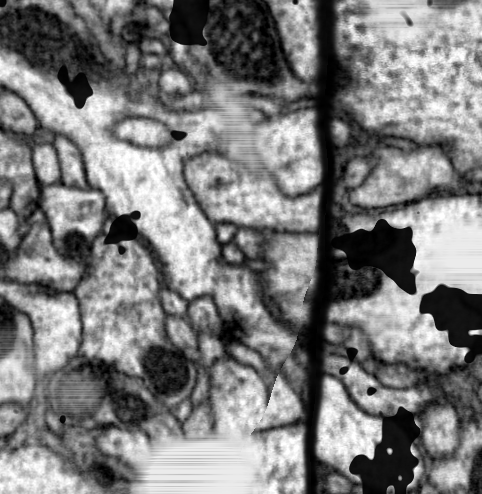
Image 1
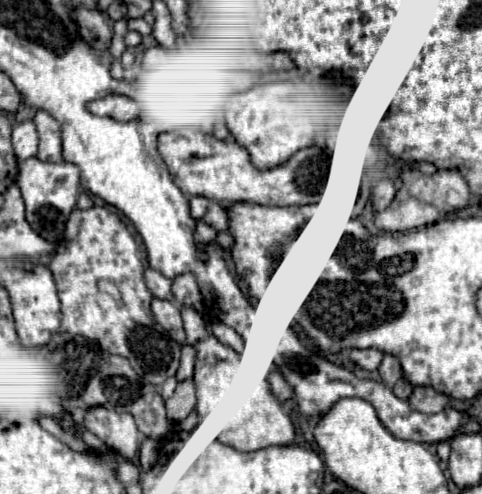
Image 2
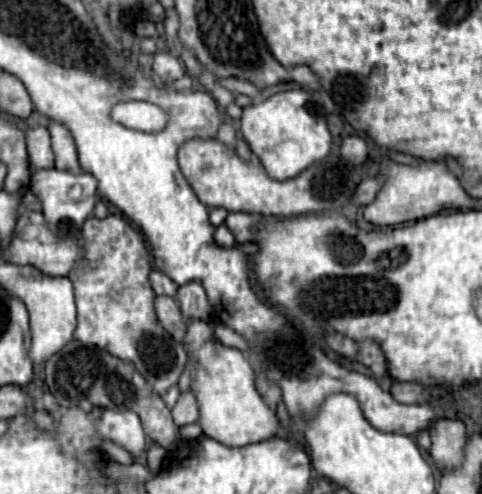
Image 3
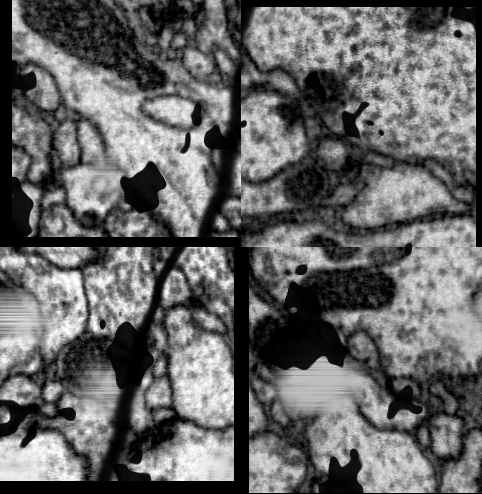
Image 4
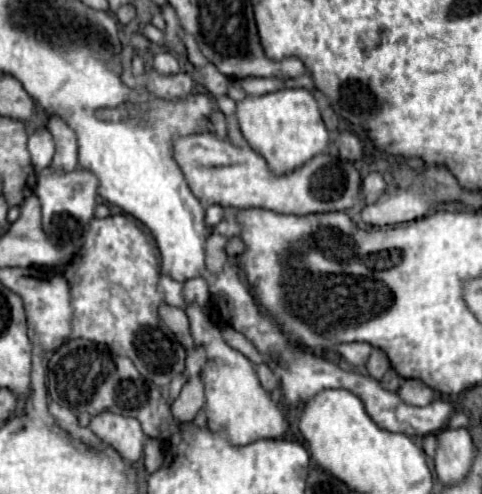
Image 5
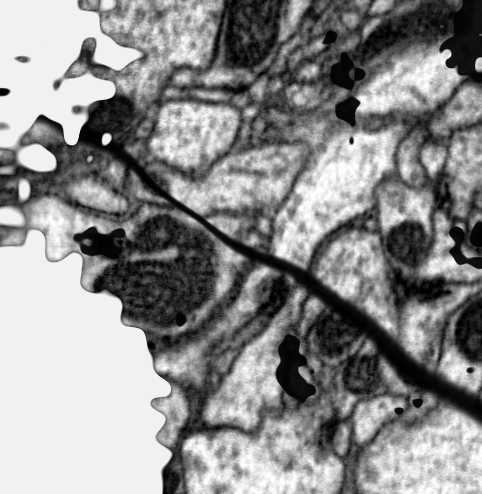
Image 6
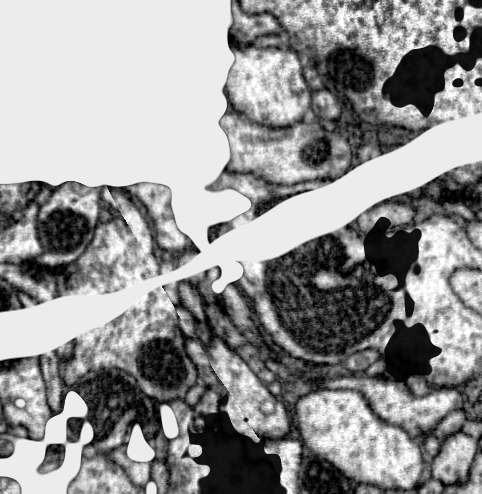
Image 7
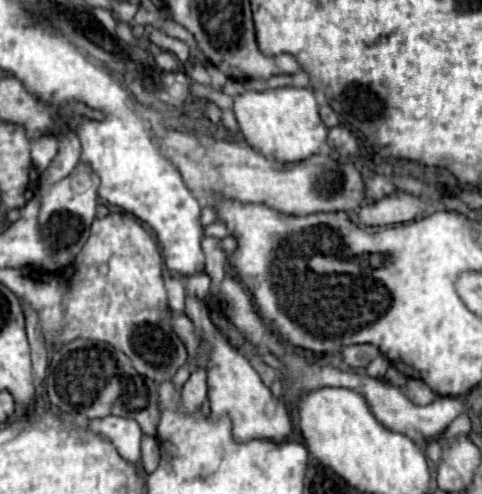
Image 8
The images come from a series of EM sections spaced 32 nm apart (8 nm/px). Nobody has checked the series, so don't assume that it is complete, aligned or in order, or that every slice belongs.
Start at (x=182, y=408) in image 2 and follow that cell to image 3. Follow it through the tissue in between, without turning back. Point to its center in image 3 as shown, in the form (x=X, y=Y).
(x=189, y=414)

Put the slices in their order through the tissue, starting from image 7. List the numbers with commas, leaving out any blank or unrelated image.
7, 8, 6, 5, 2, 1, 3, 4

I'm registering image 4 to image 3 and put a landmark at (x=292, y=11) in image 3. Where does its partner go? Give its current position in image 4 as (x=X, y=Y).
(x=266, y=13)

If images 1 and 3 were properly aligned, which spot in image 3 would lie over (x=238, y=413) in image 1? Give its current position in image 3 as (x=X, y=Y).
(x=225, y=396)

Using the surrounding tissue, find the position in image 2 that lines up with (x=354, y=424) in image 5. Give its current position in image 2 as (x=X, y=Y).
(x=369, y=432)

